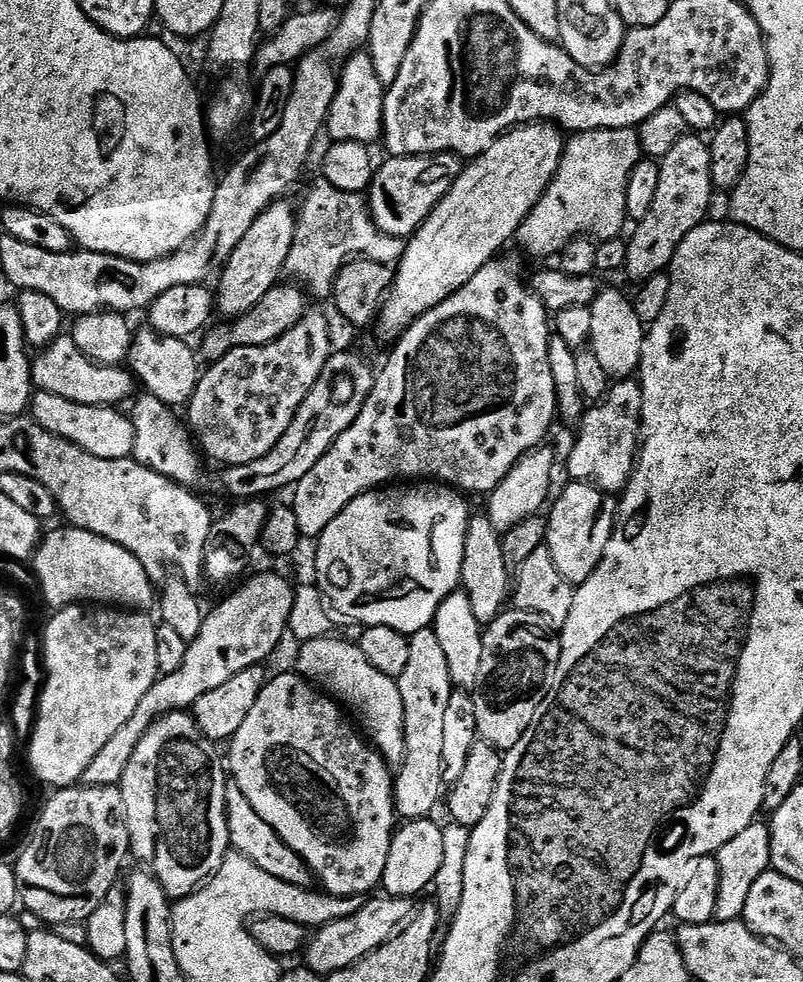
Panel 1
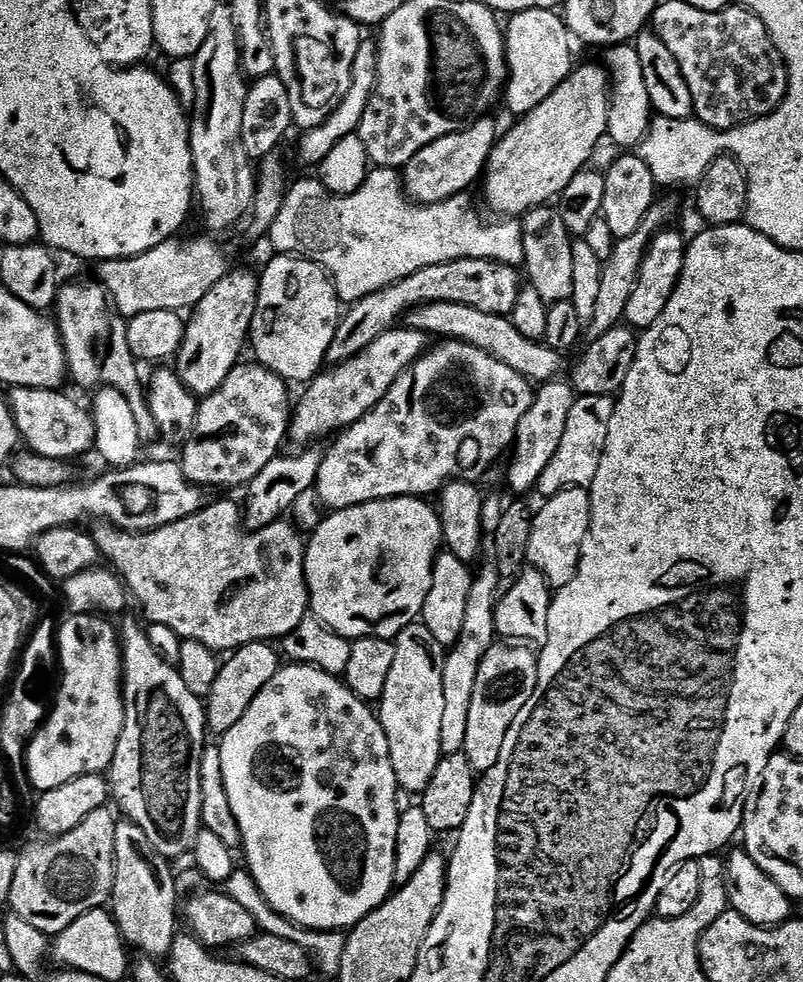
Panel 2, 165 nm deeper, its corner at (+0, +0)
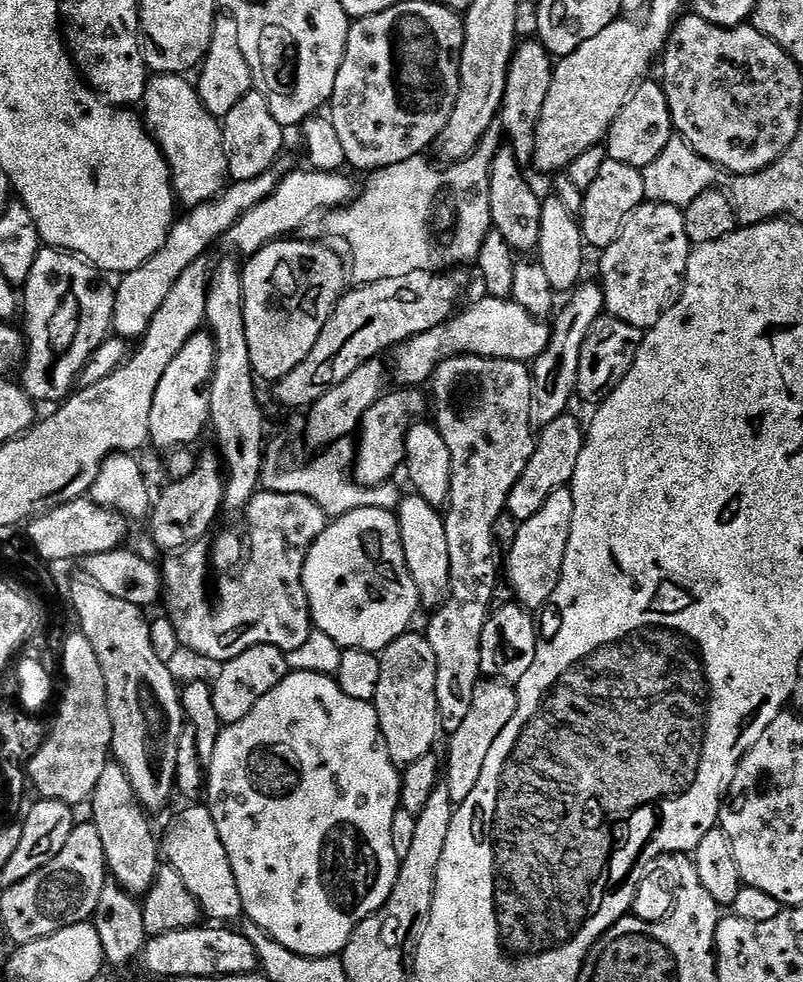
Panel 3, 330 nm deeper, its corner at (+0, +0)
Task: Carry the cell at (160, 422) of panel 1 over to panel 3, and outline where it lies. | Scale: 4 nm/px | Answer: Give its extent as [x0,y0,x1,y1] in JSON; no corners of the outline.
[22,246,116,401]

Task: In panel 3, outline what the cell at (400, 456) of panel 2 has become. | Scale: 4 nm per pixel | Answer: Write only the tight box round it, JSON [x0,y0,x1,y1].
[354,390,426,488]

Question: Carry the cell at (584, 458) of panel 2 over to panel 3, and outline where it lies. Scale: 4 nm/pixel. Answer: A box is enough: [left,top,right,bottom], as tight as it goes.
[506,414,585,522]

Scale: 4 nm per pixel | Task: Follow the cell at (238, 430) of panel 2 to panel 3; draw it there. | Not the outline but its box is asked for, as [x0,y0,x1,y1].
[150,451,226,553]

